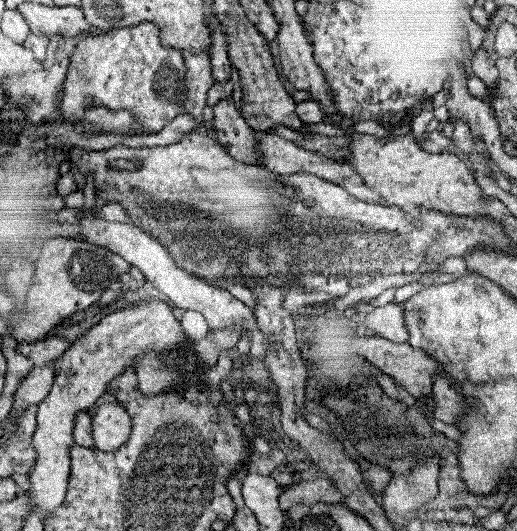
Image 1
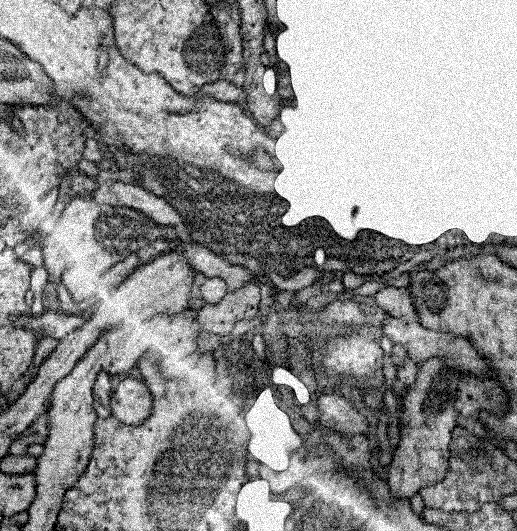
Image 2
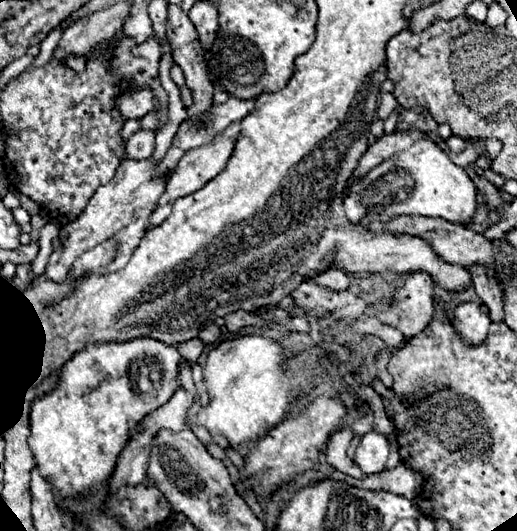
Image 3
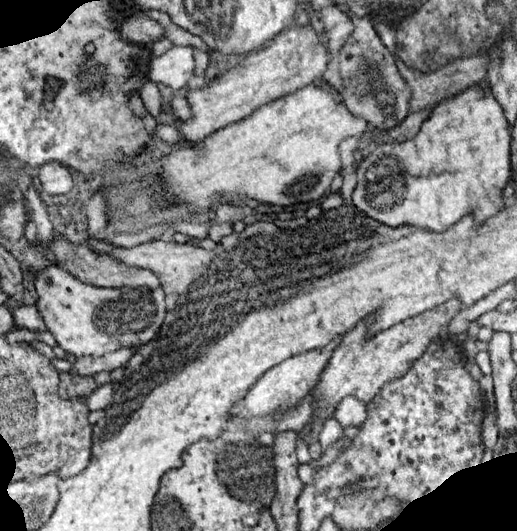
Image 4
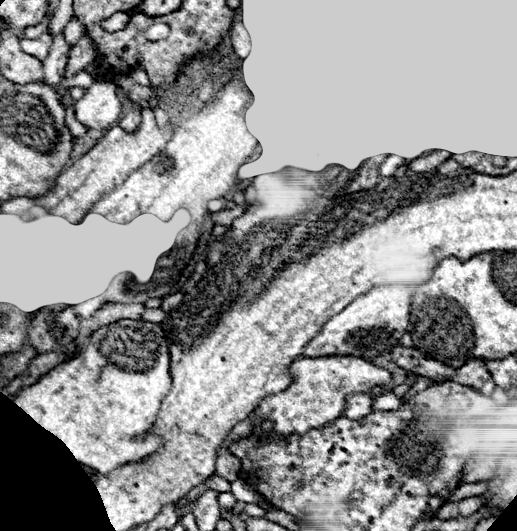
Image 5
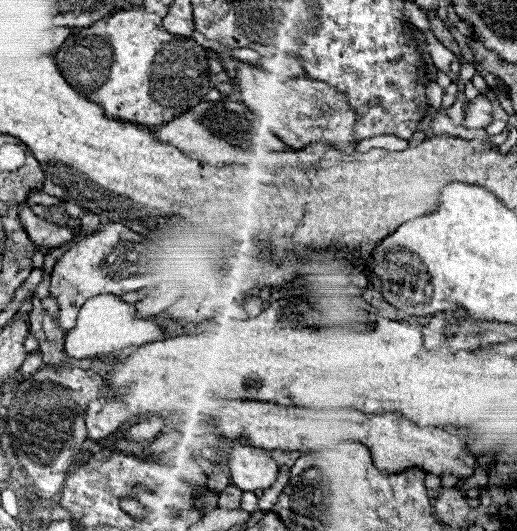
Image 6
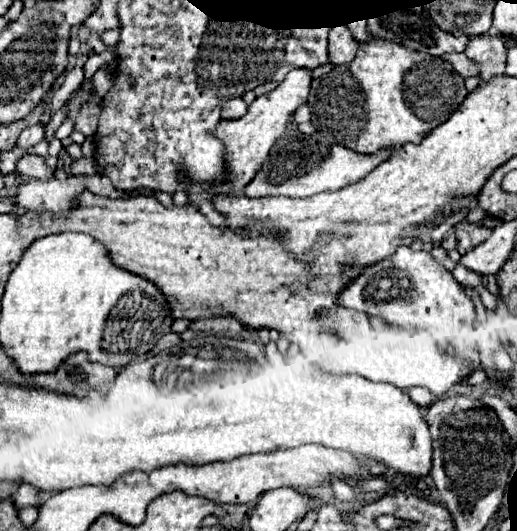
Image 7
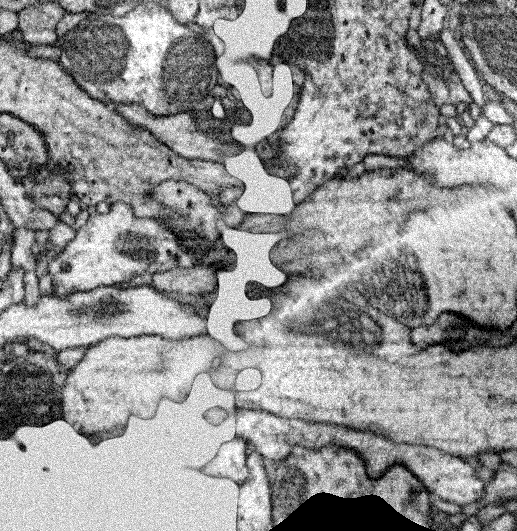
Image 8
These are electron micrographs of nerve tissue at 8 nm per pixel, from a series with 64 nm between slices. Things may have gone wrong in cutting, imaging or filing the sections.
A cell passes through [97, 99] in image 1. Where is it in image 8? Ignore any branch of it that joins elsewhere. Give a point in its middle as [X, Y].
[124, 62]

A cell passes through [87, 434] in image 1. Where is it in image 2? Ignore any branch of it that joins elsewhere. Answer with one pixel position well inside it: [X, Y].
[103, 387]

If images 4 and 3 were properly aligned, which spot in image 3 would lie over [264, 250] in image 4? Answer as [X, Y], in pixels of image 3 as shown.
[254, 282]

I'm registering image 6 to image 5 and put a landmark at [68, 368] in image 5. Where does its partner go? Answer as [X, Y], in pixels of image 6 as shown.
[465, 311]

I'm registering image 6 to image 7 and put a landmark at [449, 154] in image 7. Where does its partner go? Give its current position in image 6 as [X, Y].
[71, 125]

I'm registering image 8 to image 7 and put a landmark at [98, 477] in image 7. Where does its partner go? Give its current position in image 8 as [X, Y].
[411, 437]

